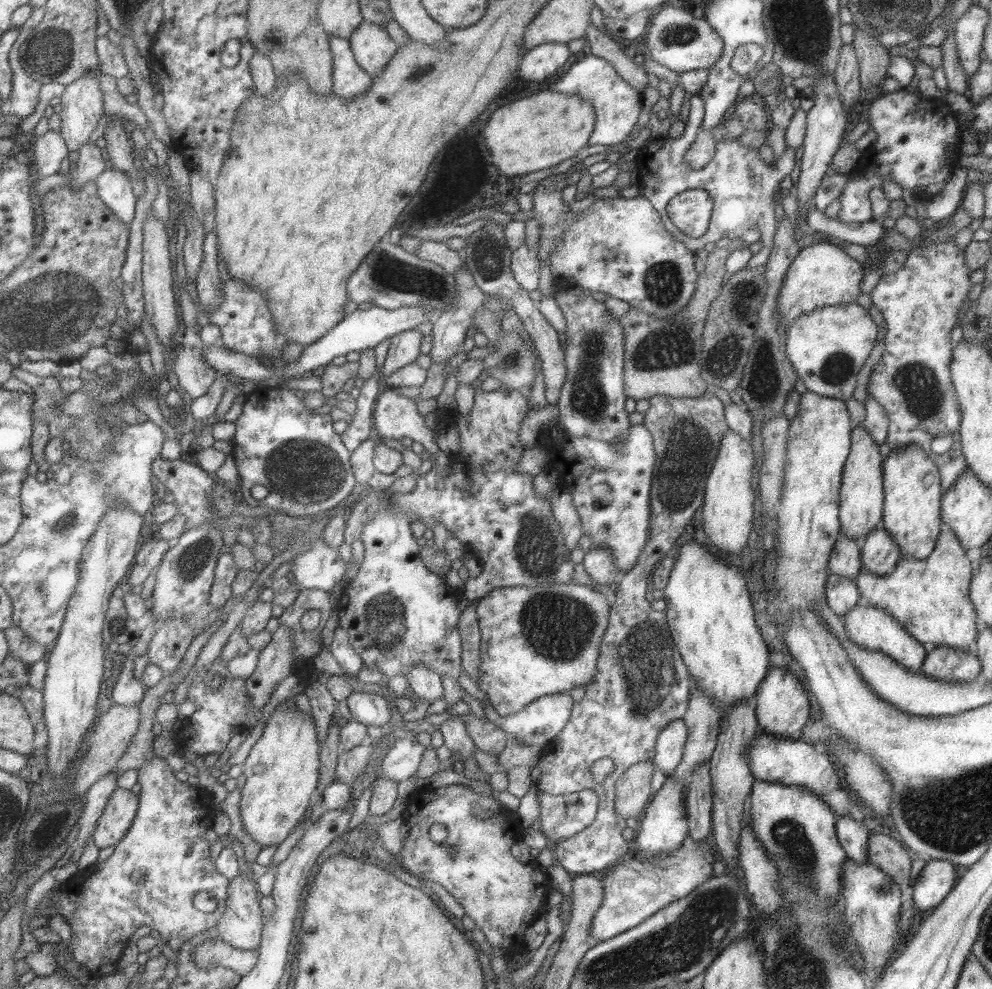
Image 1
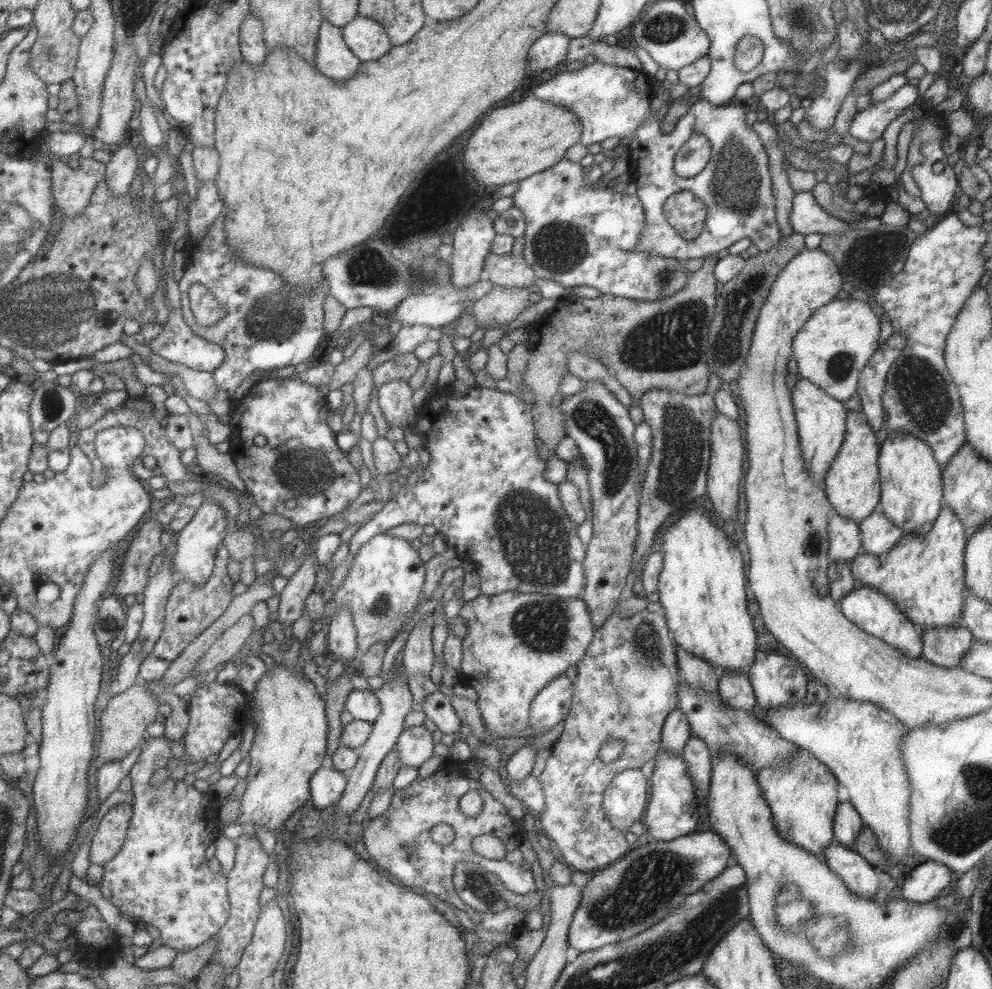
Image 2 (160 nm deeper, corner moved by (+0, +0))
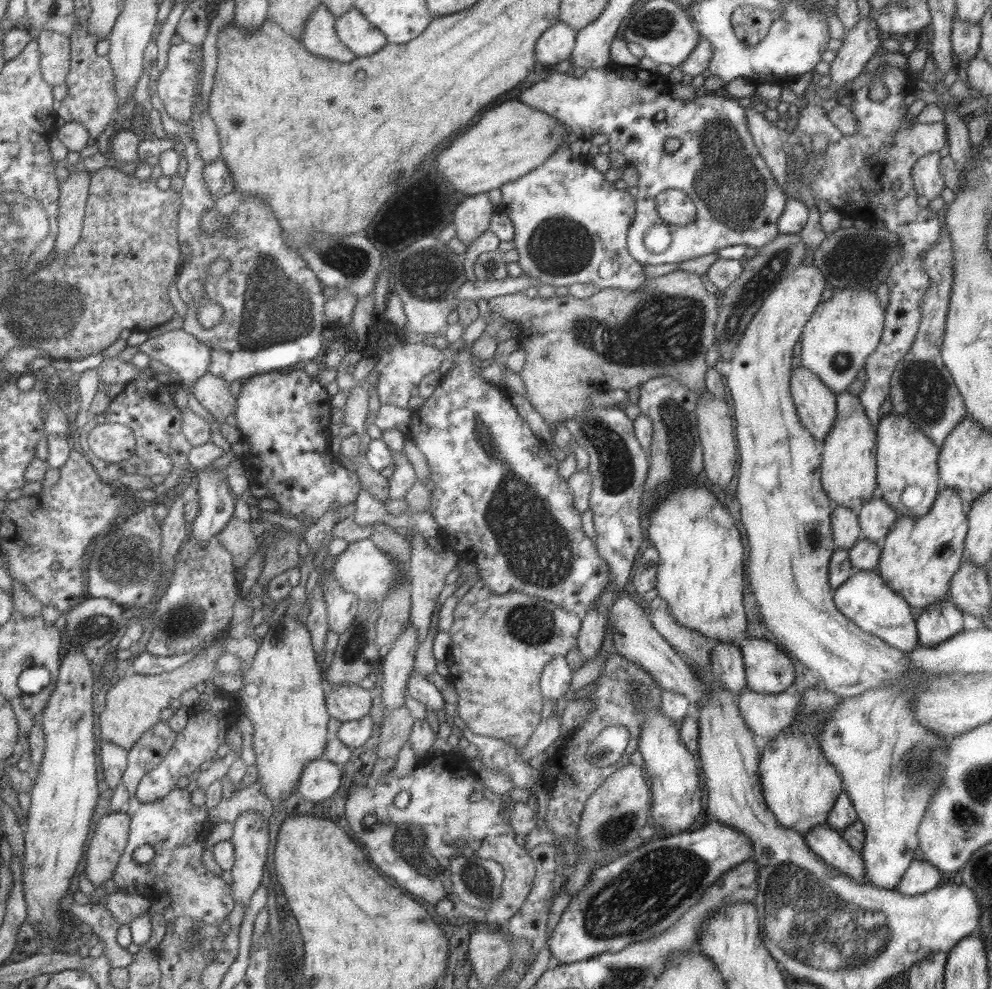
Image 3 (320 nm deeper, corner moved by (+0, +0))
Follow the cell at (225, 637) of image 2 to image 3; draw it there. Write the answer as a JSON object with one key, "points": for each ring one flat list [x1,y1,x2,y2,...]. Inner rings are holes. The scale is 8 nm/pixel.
{"points":[[224,638,218,639,209,646,206,655,196,655,185,664,170,670,160,672,158,675,137,674,129,671,126,676,119,679,107,692,103,712,99,715,99,734,101,740,111,741,128,751,135,745,143,732,150,729,159,721,159,713,164,708,176,704,179,696,193,688,200,681,210,680,214,677,214,666,217,658,223,651]]}

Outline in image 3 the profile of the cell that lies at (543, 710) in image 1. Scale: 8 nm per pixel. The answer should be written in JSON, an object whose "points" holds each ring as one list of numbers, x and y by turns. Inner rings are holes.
{"points":[[557,655,550,658,541,669,538,687,544,700,554,702,568,692,573,671,569,669,565,656]]}

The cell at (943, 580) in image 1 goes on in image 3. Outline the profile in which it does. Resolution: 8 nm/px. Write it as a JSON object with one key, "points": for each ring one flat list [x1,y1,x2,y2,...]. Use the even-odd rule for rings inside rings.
{"points":[[943,486,925,514,915,518,898,516,881,544,863,537,848,548,848,559,856,570,877,569,880,578,918,612,948,594,951,576,964,558,967,505,955,491]]}

